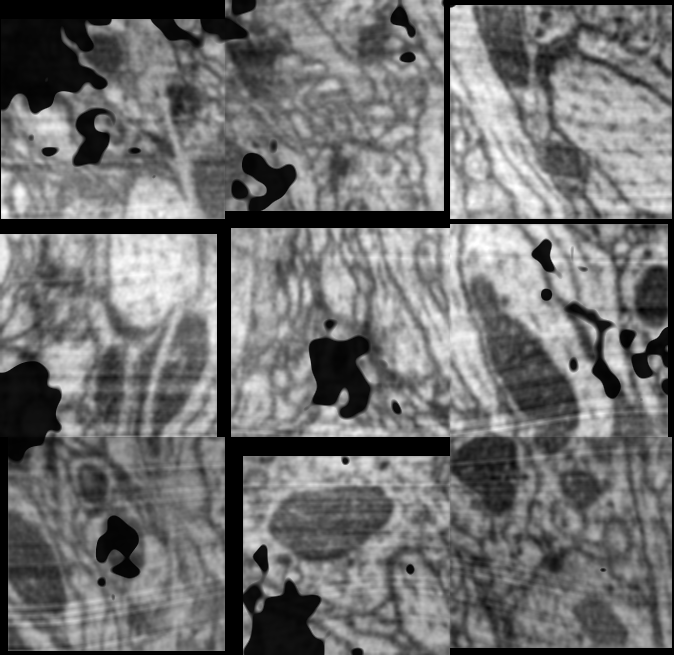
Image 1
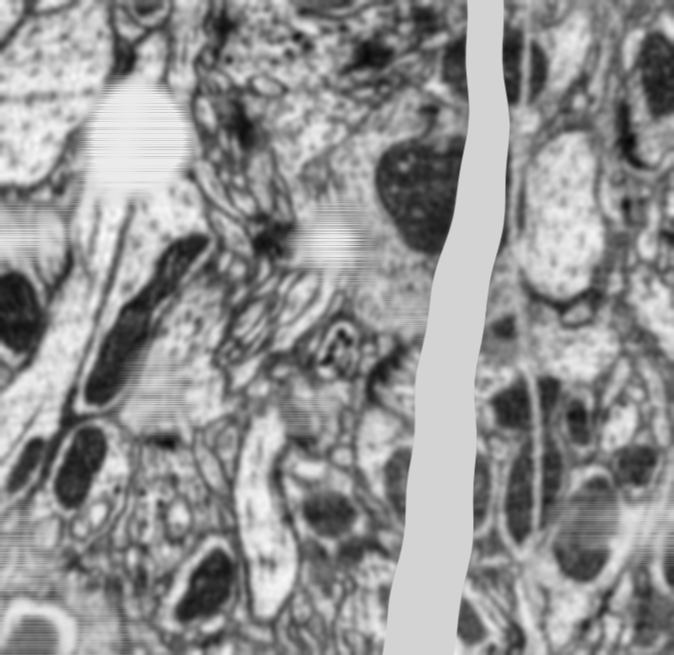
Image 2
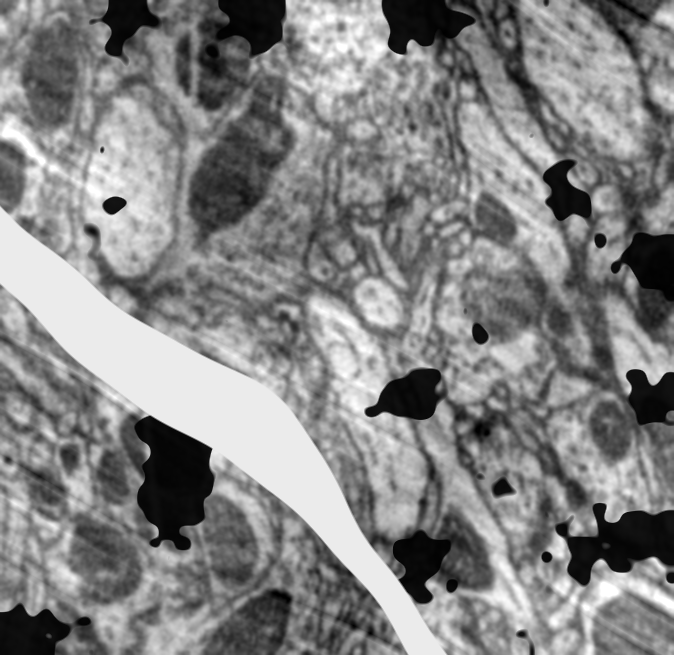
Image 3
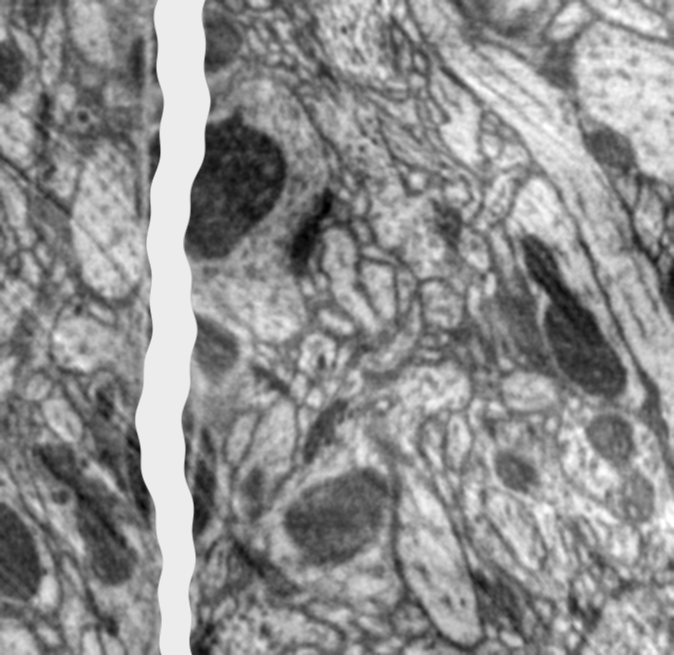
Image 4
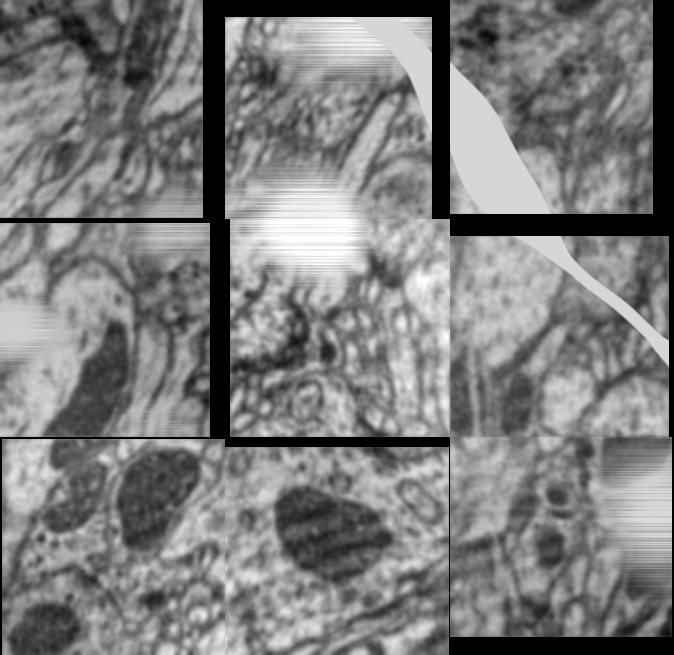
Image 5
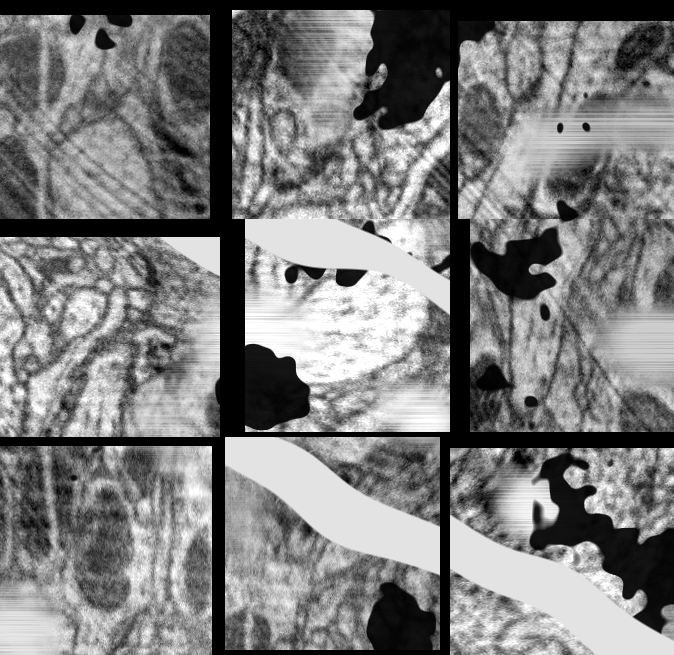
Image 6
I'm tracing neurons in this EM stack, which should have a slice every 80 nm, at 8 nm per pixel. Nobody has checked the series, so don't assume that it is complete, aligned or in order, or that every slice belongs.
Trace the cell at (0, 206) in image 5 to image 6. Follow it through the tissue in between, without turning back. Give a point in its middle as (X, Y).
(524, 60)

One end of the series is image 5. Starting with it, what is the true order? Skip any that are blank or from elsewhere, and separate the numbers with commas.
5, 1, 4, 2, 6, 3

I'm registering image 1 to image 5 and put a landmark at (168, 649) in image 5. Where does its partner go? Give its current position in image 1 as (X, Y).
(470, 603)

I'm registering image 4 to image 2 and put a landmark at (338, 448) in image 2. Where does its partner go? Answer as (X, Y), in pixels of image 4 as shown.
(313, 457)

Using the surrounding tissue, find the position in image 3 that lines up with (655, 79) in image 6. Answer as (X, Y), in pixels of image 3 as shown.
(486, 263)

